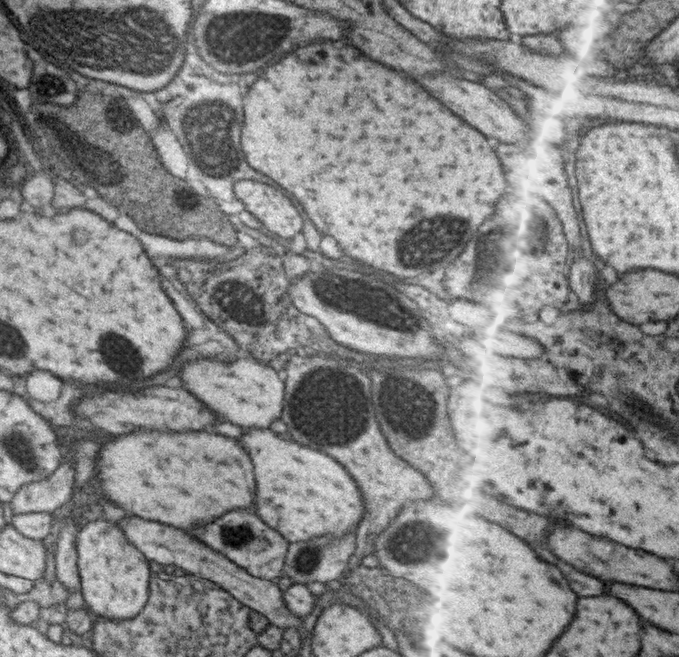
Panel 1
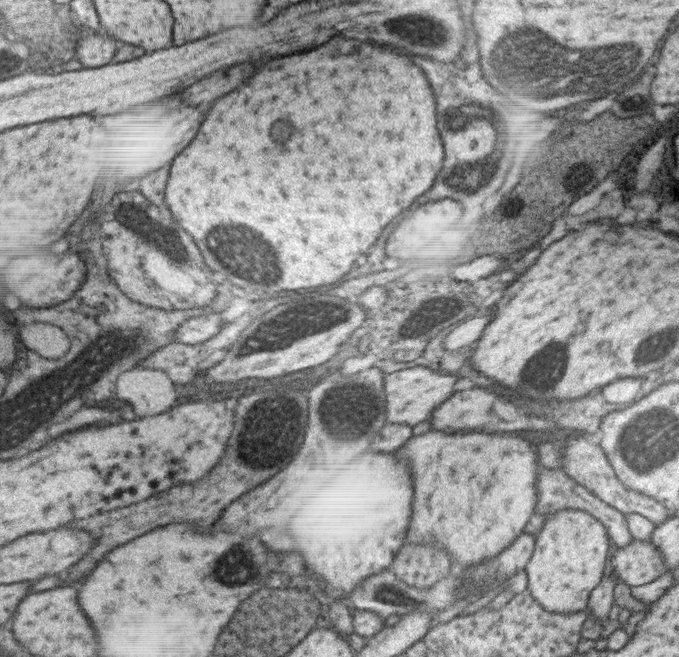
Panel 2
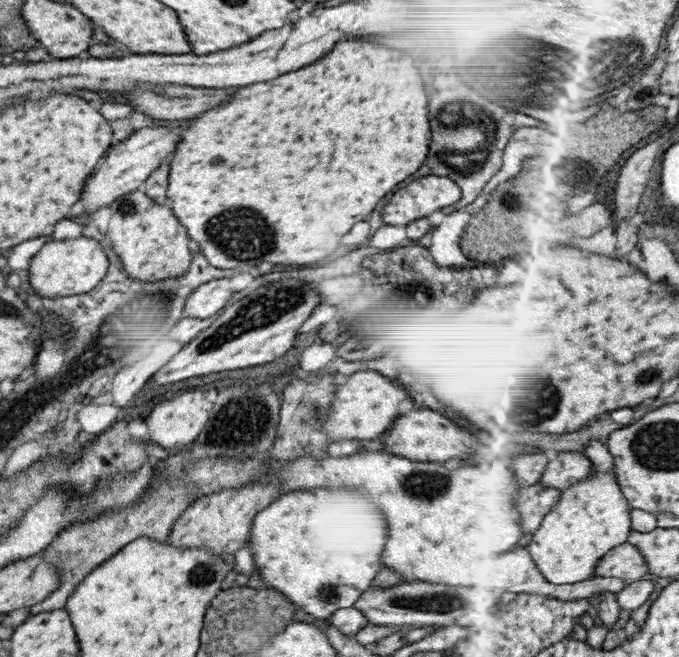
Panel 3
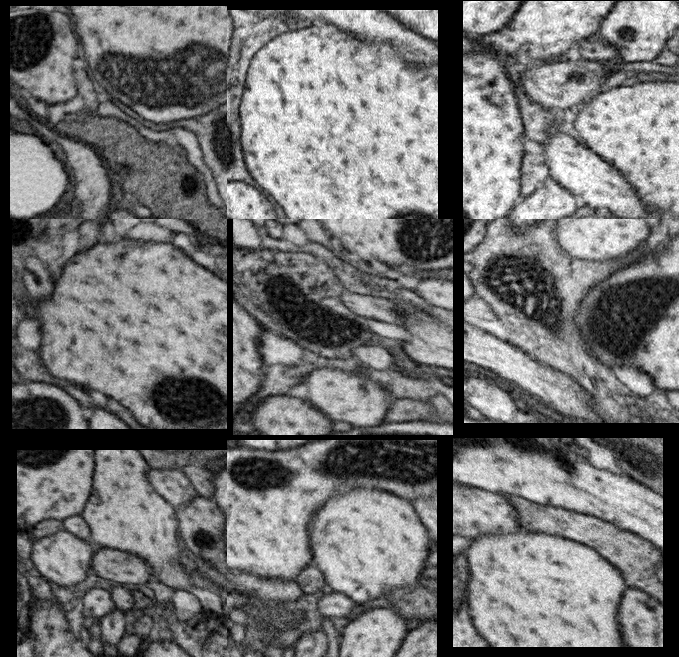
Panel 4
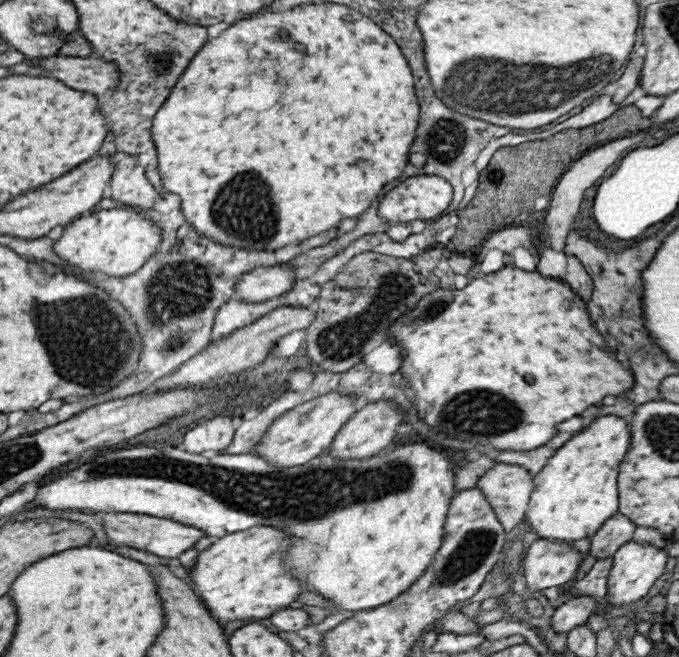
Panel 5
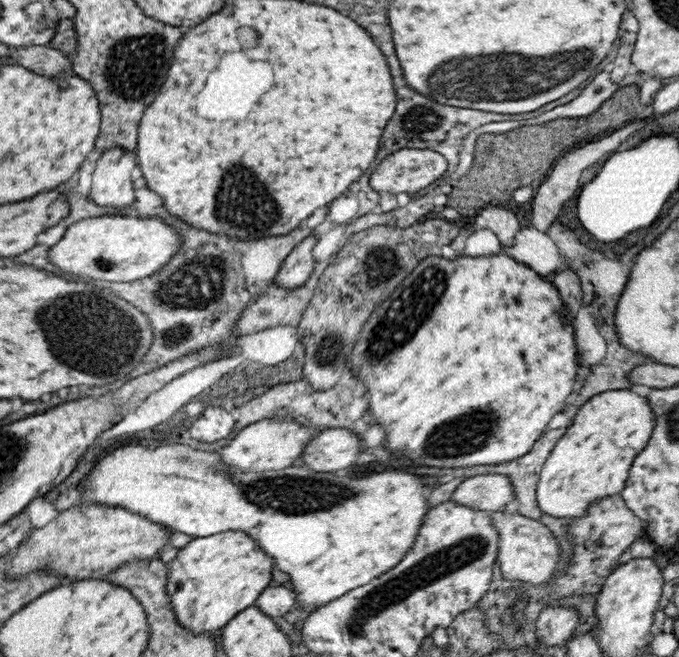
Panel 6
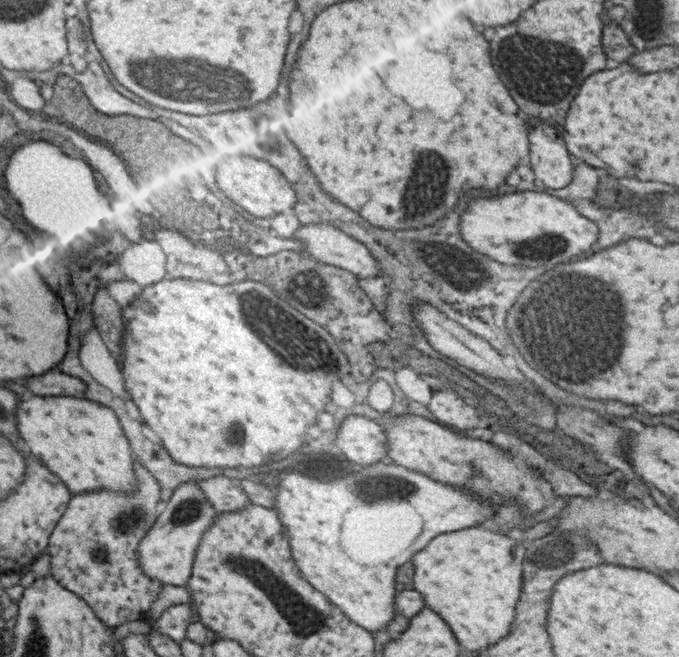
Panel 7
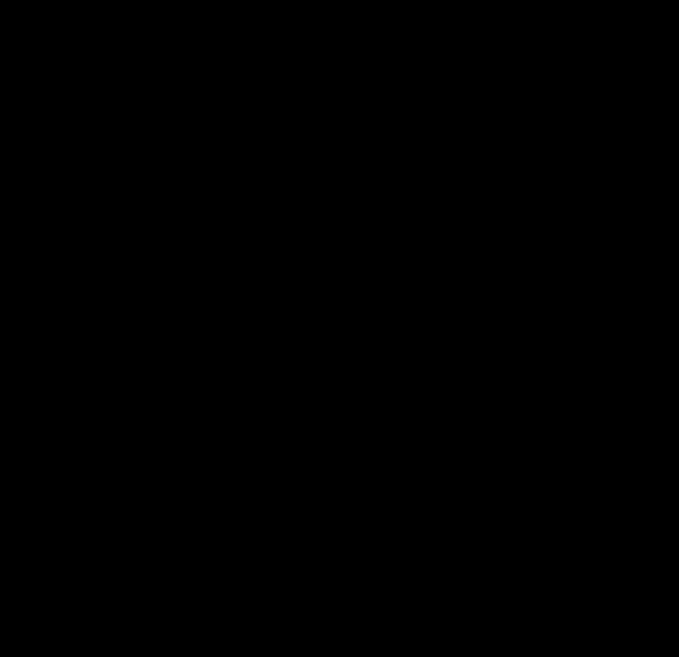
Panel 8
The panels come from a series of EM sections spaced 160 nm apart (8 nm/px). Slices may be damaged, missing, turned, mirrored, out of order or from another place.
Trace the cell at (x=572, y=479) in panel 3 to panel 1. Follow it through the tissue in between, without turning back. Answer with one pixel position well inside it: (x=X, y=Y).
(x=46, y=496)

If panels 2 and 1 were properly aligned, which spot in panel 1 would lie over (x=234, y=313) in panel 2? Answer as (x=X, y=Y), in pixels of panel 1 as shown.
(x=448, y=297)

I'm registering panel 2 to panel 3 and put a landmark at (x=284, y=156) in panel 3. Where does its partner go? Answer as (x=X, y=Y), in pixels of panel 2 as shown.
(x=267, y=157)

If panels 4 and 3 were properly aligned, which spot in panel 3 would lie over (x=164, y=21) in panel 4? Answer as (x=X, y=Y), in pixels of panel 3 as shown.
(x=551, y=22)

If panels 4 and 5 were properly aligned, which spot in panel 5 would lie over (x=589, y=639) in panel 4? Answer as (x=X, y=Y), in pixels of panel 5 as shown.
(x=69, y=638)

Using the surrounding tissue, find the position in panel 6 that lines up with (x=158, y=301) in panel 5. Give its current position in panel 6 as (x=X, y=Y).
(x=153, y=307)

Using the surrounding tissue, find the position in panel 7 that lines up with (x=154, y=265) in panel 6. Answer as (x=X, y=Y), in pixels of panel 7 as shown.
(x=510, y=255)

